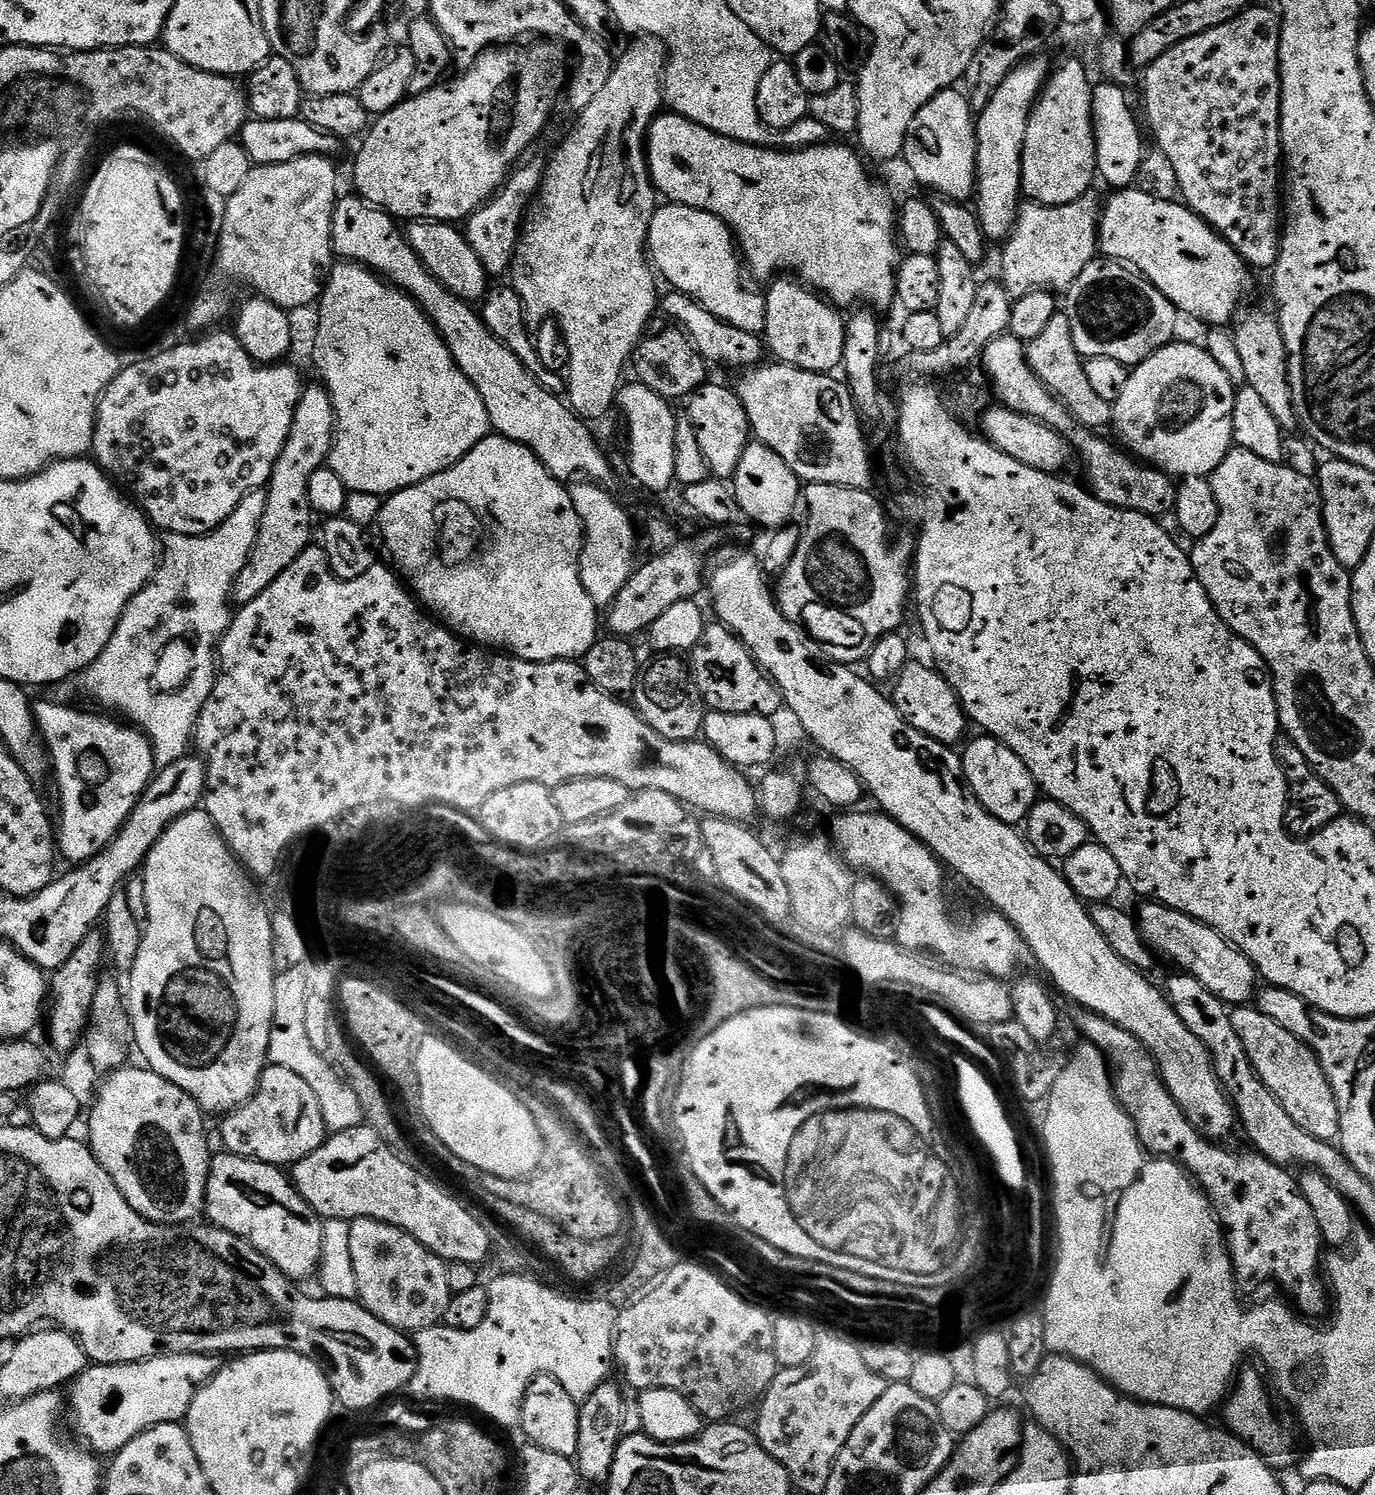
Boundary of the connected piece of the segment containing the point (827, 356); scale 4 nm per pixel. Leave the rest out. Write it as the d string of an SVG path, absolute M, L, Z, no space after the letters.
M776 278L767 285L766 295L766 326L762 339L767 351L772 352L777 361L789 364L798 370L807 372L835 373L843 365L843 346L846 343L845 317L840 317L841 309L829 302L819 292L808 287L796 278Z

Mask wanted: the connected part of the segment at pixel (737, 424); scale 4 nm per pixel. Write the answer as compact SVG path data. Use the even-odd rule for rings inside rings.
M705 382L697 392L692 393L687 401L686 418L694 426L694 434L698 434L698 446L702 446L702 454L706 454L709 473L715 479L731 481L750 442L748 415L729 385L727 388L724 384L712 383Z

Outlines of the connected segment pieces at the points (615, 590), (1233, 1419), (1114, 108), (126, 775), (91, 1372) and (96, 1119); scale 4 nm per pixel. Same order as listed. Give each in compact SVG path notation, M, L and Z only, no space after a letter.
M576 482L571 485L574 510L582 518L584 549L580 555L580 577L586 594L596 603L597 609L607 609L626 586L638 567L636 560L636 536L631 532L632 520L628 512L608 493L607 487L591 482Z
M1247 1368L1239 1373L1234 1387L1222 1405L1223 1427L1251 1446L1273 1470L1288 1468L1296 1460L1296 1440L1284 1429L1283 1422L1278 1417L1272 1416L1272 1400L1264 1389L1263 1378L1254 1369Z
M1111 82L1097 83L1092 91L1092 126L1095 130L1096 140L1096 170L1101 181L1105 180L1116 190L1123 190L1135 185L1136 175L1139 172L1141 162L1146 158L1142 144L1142 134L1138 120L1126 98L1127 92L1121 85Z
M44 700L35 705L36 721L44 745L52 757L52 772L56 776L56 788L60 791L60 820L58 816L58 852L72 866L87 864L98 854L102 854L114 842L122 826L131 818L137 802L152 783L158 769L154 762L152 743L139 728L131 723L119 724L108 716L95 716L92 712L79 712L64 704Z
M170 1354L129 1364L93 1363L70 1388L76 1432L93 1453L121 1452L135 1436L154 1426L181 1423L200 1389L220 1373L221 1367L221 1357L216 1354Z
M147 1066L117 1068L100 1088L88 1116L87 1143L114 1186L142 1218L155 1224L190 1224L205 1215L208 1132L198 1102Z

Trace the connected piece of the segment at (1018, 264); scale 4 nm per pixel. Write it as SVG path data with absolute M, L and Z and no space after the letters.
M1089 194L1070 202L1066 206L1046 206L1045 204L1025 203L1016 214L1016 224L1012 234L1003 245L1004 253L1000 256L1002 283L1014 298L1026 296L1031 292L1067 293L1068 287L1090 266L1098 256L1098 237L1100 234L1101 201Z

